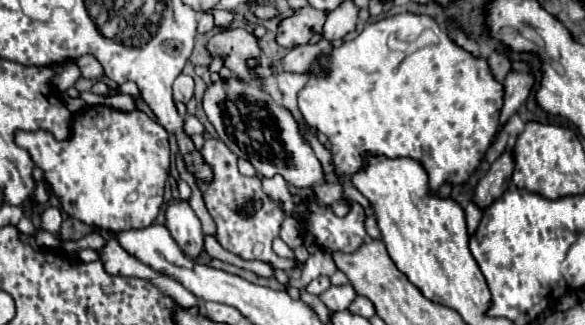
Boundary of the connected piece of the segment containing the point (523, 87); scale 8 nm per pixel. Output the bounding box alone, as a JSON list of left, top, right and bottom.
[502,72,534,124]

